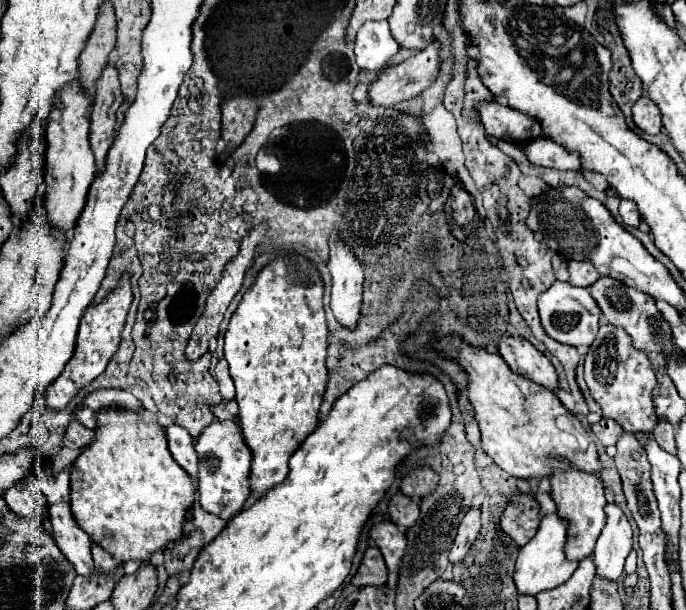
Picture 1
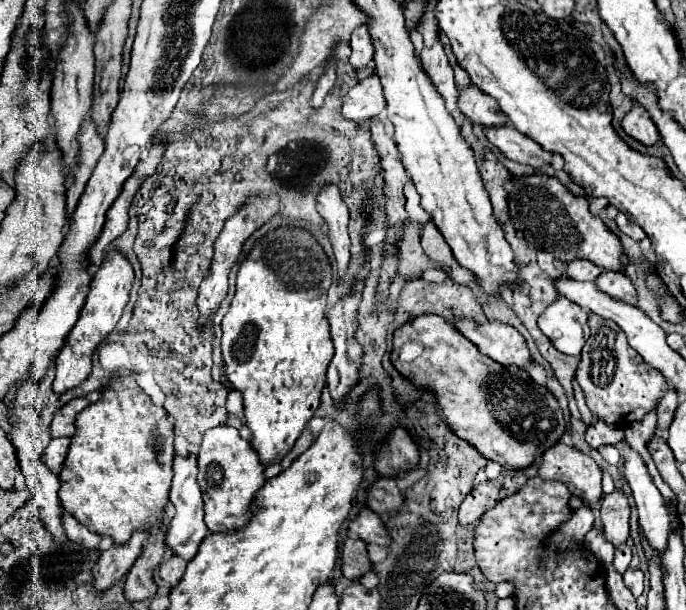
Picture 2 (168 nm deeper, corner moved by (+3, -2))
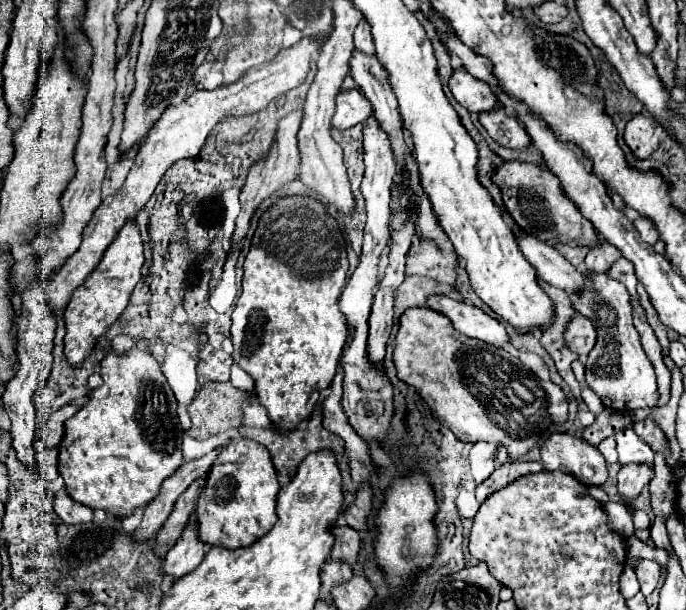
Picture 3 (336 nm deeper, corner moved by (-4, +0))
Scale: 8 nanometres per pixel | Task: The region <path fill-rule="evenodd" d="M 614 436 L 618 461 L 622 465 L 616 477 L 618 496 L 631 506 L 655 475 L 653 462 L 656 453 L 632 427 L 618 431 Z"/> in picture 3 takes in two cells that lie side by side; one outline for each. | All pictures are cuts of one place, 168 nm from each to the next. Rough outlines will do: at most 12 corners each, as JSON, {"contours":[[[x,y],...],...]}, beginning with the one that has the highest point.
{"contours":[[[633,428],[616,433],[618,461],[653,464],[655,454]],[[653,464],[623,465],[618,496],[628,505],[655,475]]]}

